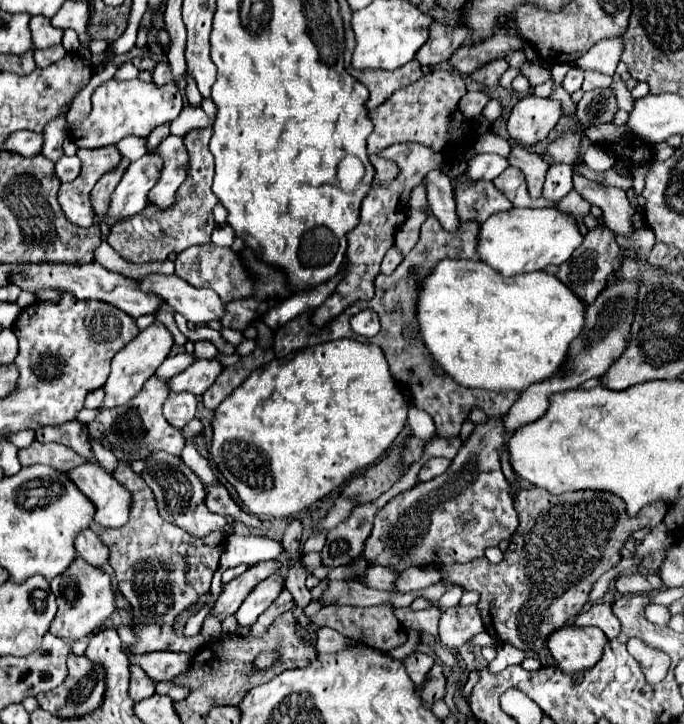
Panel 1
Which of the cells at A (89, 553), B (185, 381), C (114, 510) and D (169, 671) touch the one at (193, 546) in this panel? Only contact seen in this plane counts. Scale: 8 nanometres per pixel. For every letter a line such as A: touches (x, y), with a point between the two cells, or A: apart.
A: touches (101, 542)
B: apart
C: touches (128, 506)
D: touches (165, 650)

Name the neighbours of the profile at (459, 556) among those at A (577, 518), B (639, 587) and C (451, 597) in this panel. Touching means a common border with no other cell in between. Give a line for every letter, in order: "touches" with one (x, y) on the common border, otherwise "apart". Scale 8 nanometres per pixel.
A: touches (517, 515)
B: apart
C: apart

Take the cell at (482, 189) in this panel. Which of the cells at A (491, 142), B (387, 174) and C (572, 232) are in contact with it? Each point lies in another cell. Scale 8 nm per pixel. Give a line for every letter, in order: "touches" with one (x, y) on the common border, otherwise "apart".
A: apart
B: apart
C: touches (495, 212)

